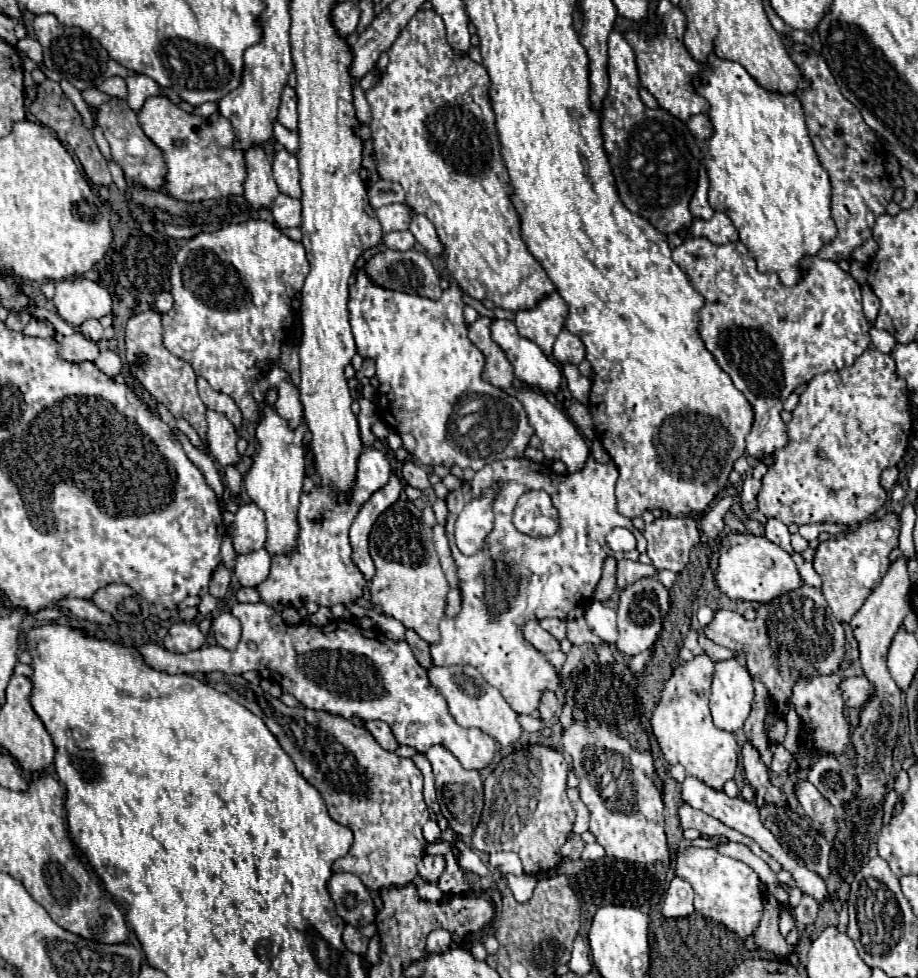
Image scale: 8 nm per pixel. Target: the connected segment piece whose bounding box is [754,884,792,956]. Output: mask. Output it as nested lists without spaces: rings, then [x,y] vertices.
[[[760,884],[760,888],[764,892],[764,916],[758,930],[754,932],[754,940],[760,948],[770,950],[776,956],[786,956],[792,952],[792,946],[784,940],[784,936],[778,930],[778,916],[780,916],[778,902],[766,892],[764,884]]]

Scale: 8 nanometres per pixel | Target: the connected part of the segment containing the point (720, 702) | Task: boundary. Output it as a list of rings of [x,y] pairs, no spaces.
[[[734,658],[716,662],[716,674],[712,680],[710,712],[716,728],[726,732],[742,730],[754,698],[752,678],[744,666]]]

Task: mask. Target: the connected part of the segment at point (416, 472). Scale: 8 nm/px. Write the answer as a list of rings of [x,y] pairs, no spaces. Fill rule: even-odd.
[[[406,462],[406,464],[402,466],[402,476],[404,476],[406,484],[410,484],[410,486],[414,486],[414,488],[418,488],[418,490],[426,490],[426,488],[430,486],[426,470],[420,468],[420,466],[414,464],[414,462]]]

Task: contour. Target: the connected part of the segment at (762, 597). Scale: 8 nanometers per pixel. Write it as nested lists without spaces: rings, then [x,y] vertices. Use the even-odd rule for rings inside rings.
[[[730,534],[722,538],[716,584],[720,592],[732,600],[770,602],[786,592],[798,590],[804,582],[798,574],[792,556],[780,546],[772,544],[768,538],[758,538],[752,534]]]

